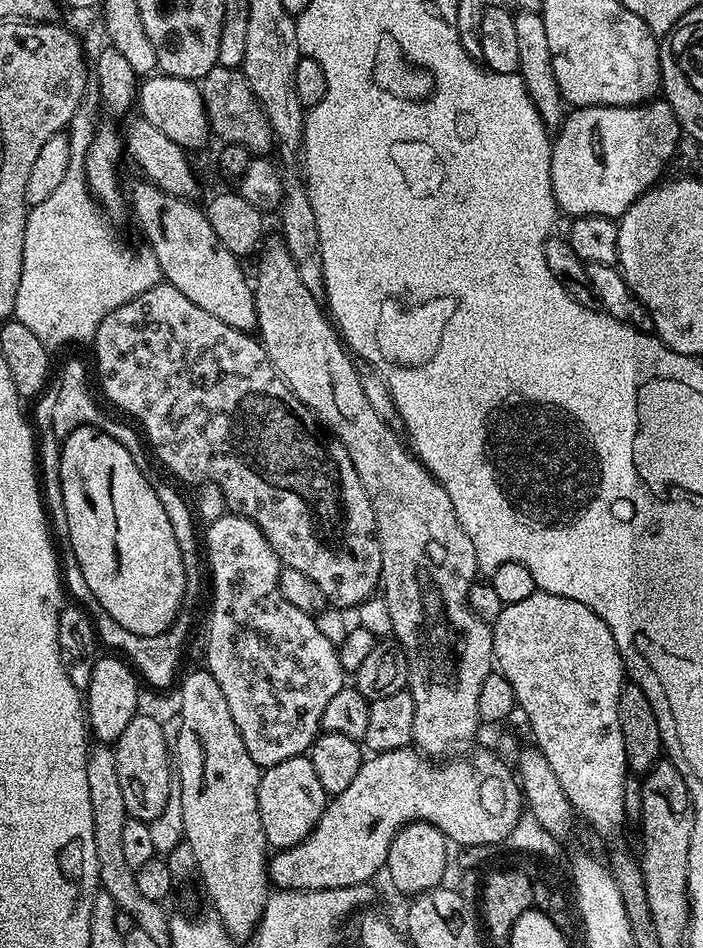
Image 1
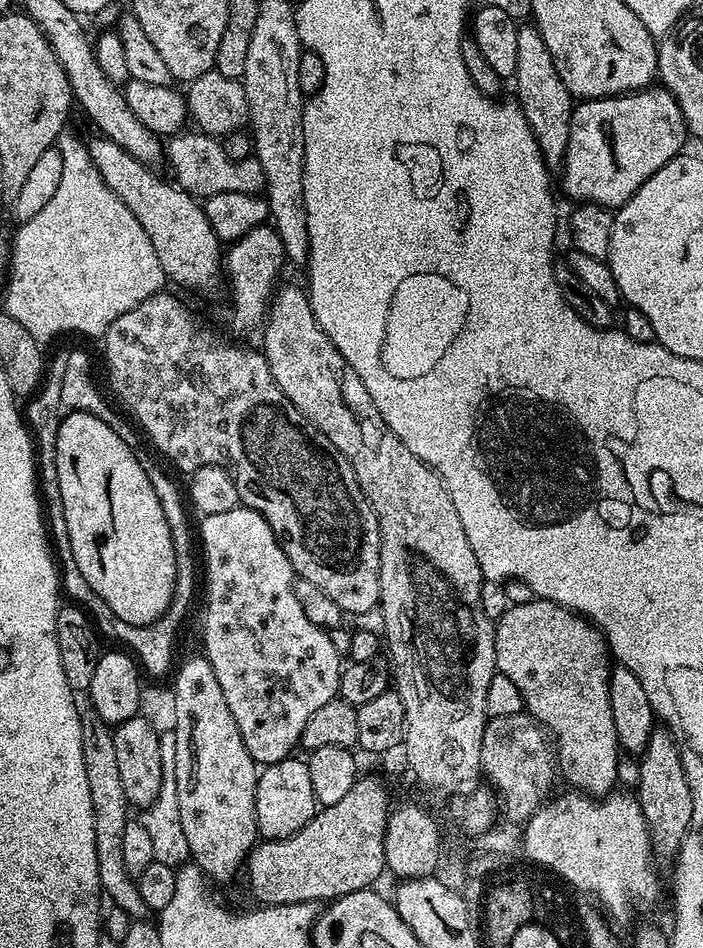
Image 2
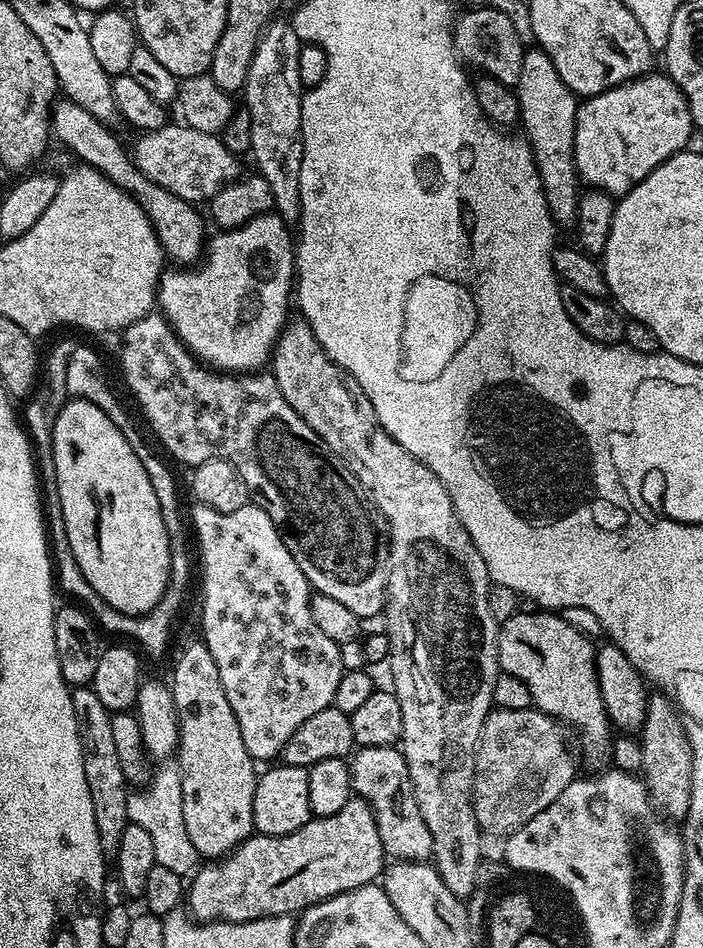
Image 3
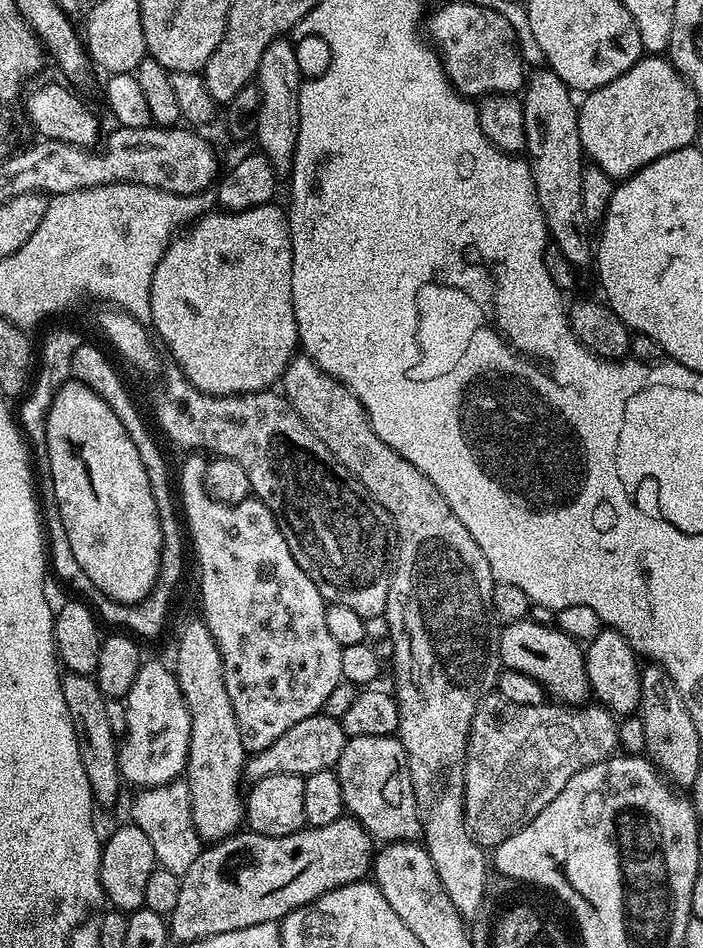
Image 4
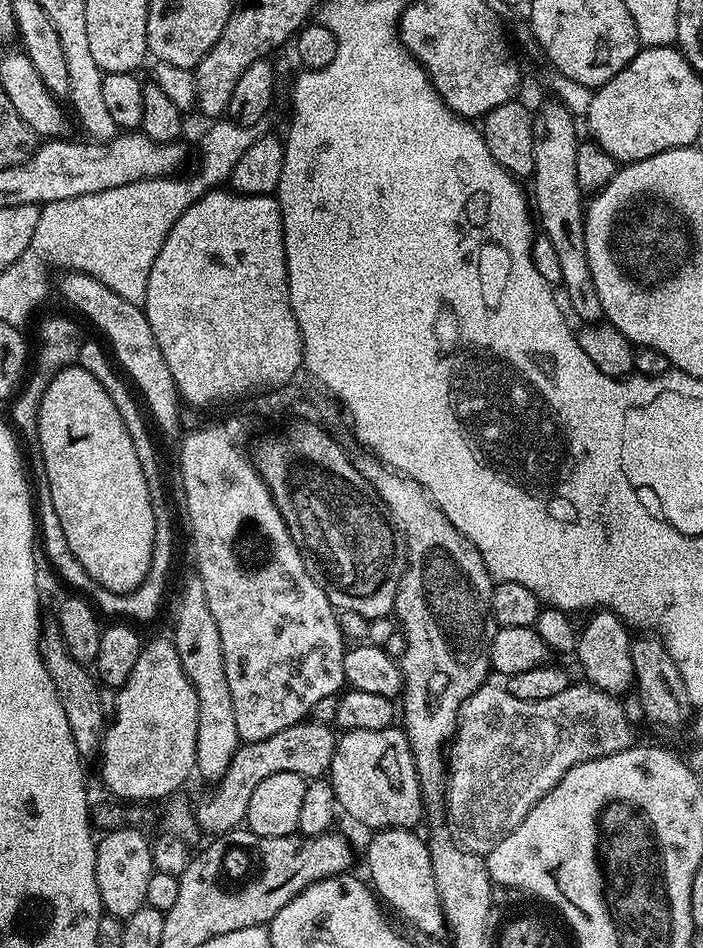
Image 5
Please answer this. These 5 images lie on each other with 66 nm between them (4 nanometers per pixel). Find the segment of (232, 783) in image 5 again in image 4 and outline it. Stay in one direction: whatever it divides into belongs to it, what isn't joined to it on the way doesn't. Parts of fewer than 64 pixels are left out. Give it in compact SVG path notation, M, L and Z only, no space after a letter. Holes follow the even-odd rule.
M323 714L310 718L302 718L302 722L294 722L282 738L270 742L266 750L258 750L247 757L244 774L249 781L255 782L262 778L270 778L270 774L294 774L295 776L309 776L318 774L318 770L335 769L344 749L346 737L339 720Z

